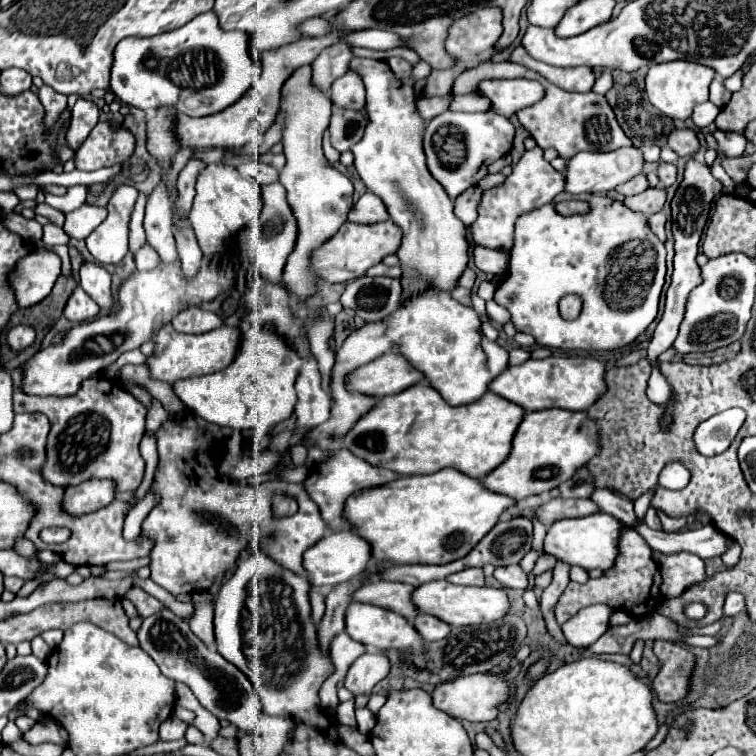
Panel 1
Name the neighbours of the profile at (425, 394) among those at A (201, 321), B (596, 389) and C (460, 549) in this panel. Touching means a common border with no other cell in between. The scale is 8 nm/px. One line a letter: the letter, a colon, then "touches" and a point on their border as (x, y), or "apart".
A: apart
B: touches (509, 400)
C: touches (441, 469)

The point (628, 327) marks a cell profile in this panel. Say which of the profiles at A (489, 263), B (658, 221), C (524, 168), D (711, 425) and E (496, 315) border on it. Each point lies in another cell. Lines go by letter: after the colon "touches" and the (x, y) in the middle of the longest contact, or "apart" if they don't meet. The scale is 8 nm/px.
A: touches (507, 265)
B: touches (652, 231)
C: touches (520, 215)
D: apart
E: touches (503, 307)

